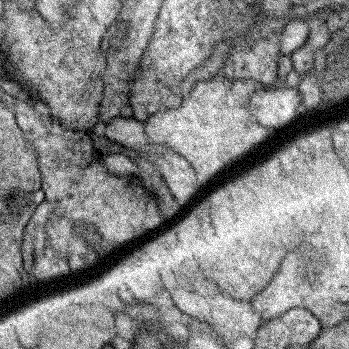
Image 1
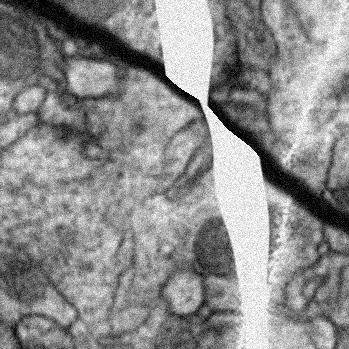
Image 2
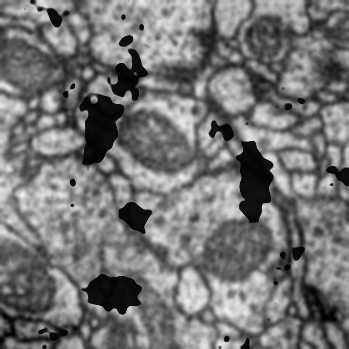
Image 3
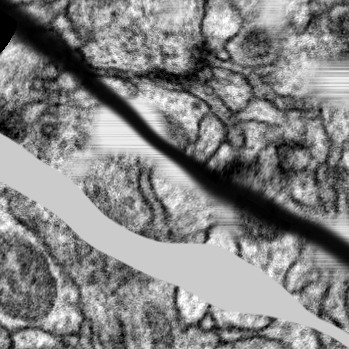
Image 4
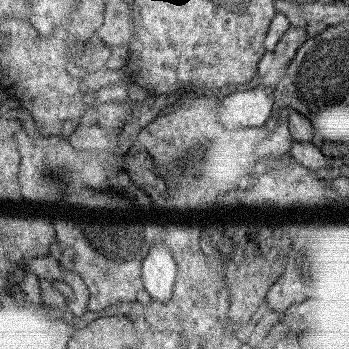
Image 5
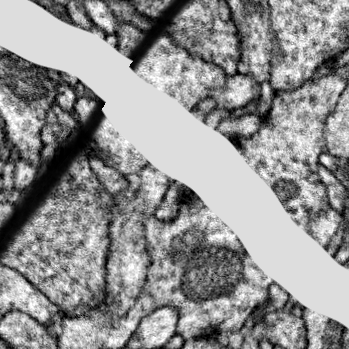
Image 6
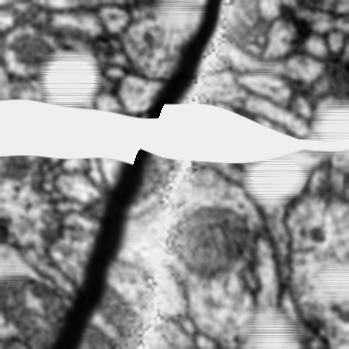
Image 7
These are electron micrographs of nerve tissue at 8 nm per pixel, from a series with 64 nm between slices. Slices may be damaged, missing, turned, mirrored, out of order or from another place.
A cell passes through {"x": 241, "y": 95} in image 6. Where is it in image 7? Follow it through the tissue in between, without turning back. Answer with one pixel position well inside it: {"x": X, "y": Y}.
{"x": 271, "y": 87}

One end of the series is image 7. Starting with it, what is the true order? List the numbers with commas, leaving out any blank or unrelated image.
7, 3, 4, 5, 2, 1, 6

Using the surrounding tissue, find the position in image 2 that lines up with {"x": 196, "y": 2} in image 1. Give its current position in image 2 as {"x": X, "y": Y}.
{"x": 138, "y": 23}

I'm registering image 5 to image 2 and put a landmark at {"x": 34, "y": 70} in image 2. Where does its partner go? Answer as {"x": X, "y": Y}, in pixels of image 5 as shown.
{"x": 301, "y": 96}

